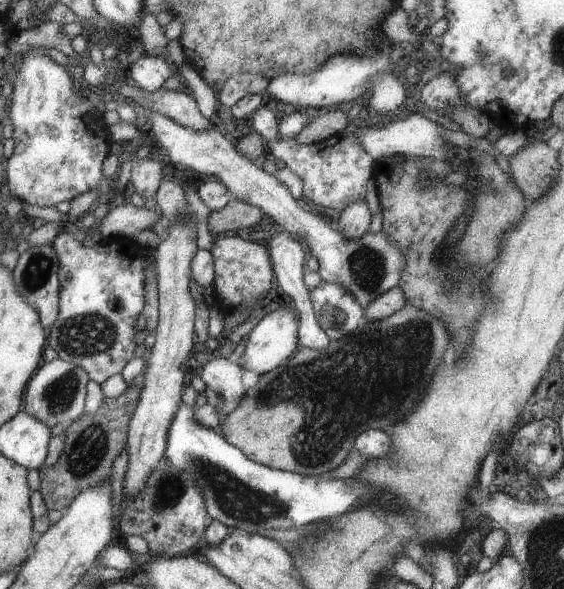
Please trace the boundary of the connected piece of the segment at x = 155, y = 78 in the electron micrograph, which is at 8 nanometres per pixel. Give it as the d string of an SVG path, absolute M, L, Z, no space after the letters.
M144 54L129 68L128 78L134 85L147 91L157 91L170 76L177 73L170 61Z

